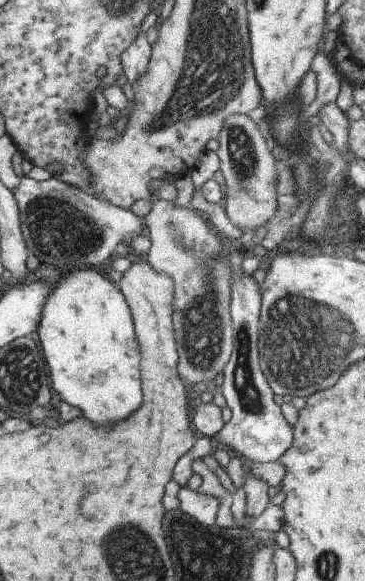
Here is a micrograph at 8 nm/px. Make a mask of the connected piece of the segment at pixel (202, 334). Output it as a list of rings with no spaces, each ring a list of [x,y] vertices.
[[[151,199],[151,210],[142,222],[146,224],[151,242],[146,260],[159,272],[170,275],[173,282],[171,321],[177,348],[177,375],[190,386],[214,380],[228,362],[232,348],[232,327],[229,317],[229,267],[219,256],[220,238],[212,226],[192,208],[174,208],[171,201]]]

